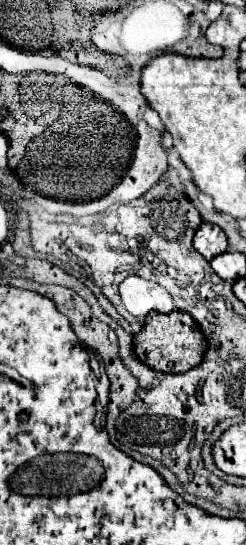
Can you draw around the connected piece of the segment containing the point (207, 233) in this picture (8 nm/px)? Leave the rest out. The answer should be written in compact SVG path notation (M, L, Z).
M202 222L200 228L196 230L196 236L194 236L194 248L206 260L212 260L212 258L216 258L216 256L226 252L228 240L226 240L226 234L218 226Z

